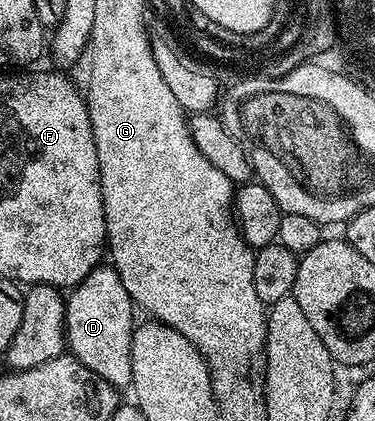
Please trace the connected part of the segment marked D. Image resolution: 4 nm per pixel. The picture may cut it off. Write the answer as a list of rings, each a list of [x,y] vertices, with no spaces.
[[[108,263],[92,269],[90,275],[67,294],[64,306],[67,352],[117,391],[124,391],[132,384],[132,309],[134,303],[126,291],[126,283],[122,283],[118,270]]]

